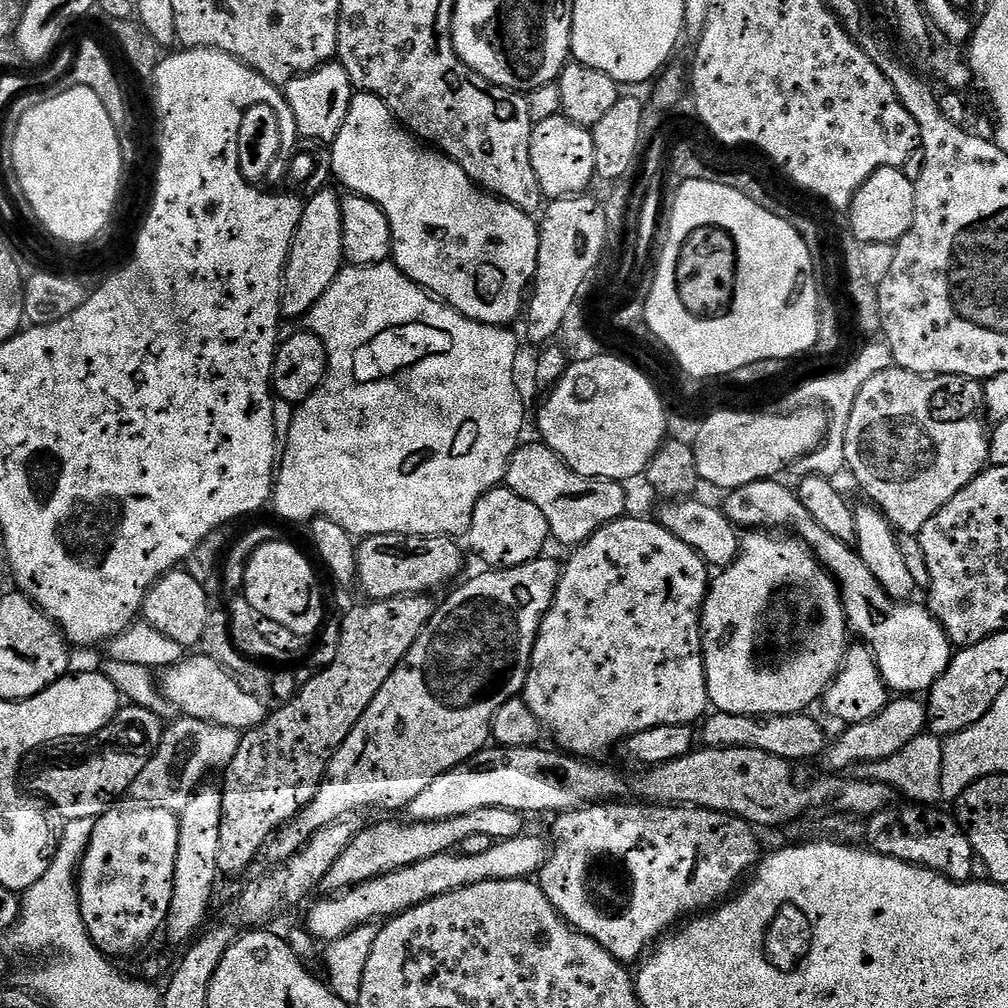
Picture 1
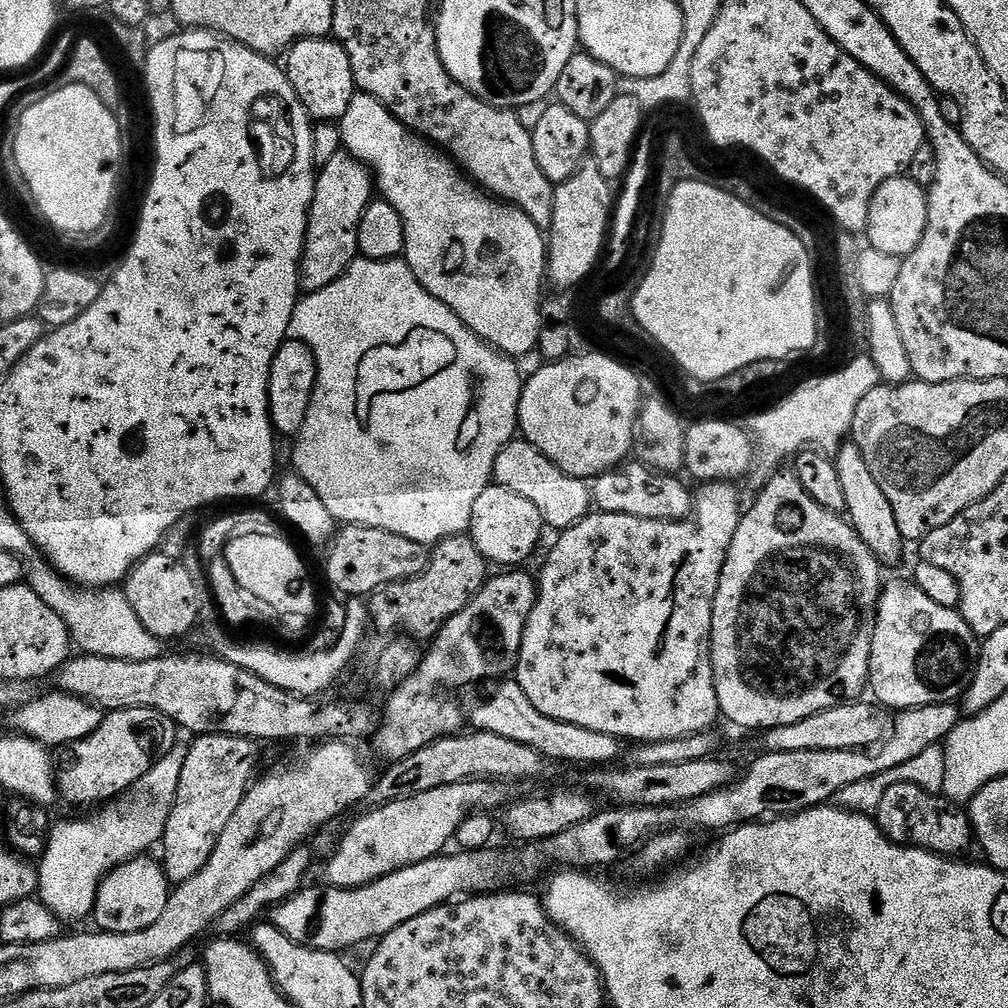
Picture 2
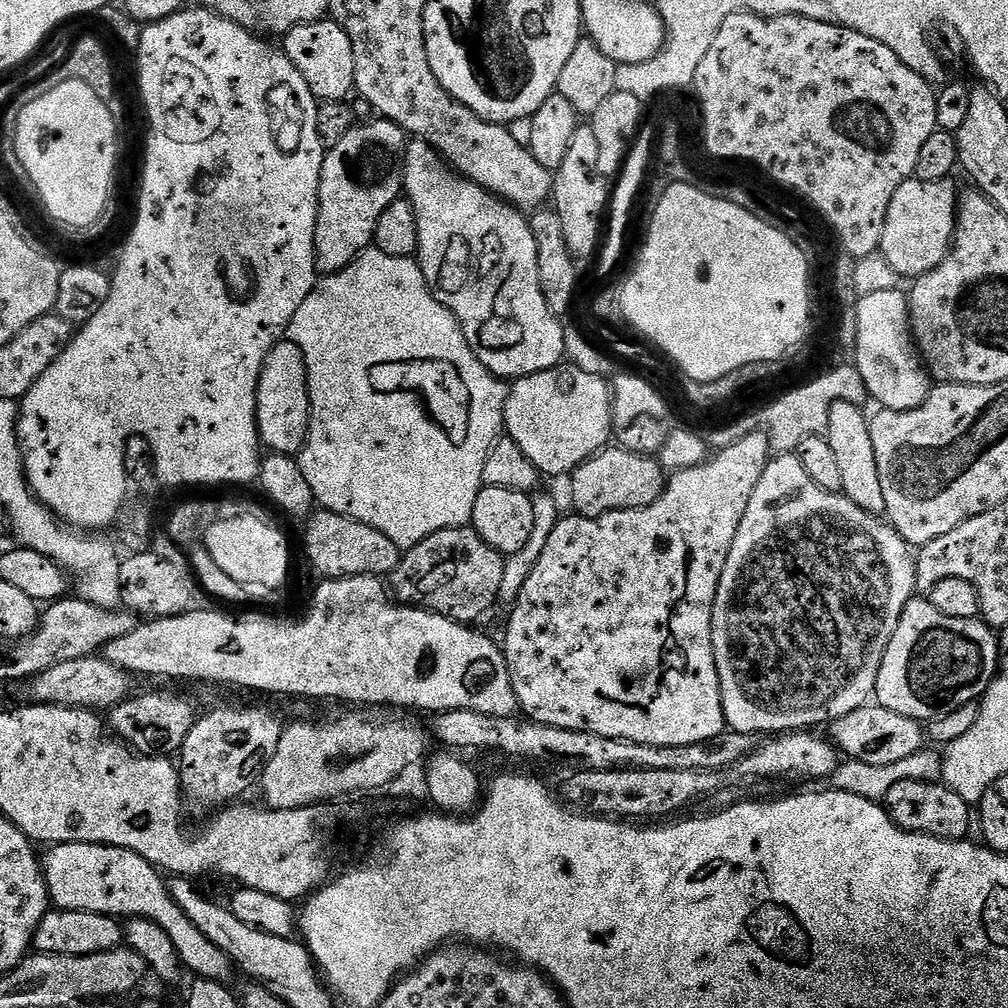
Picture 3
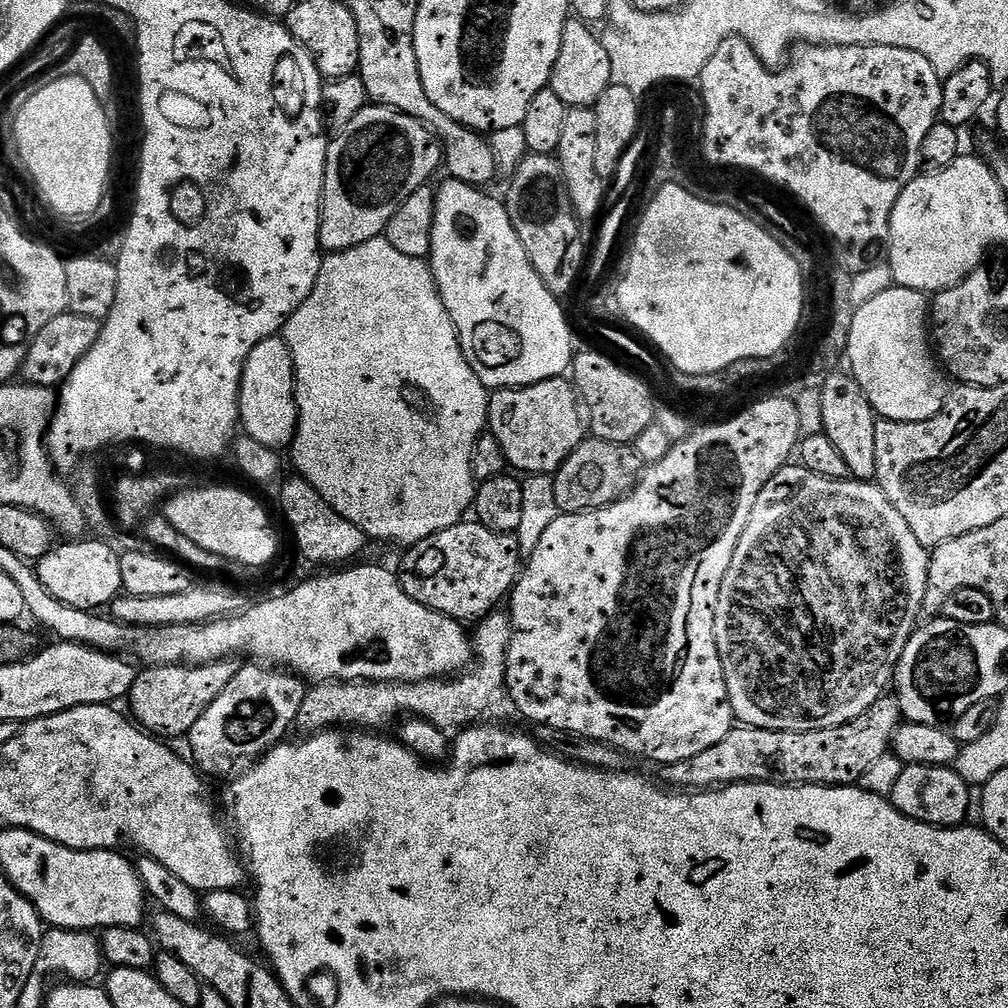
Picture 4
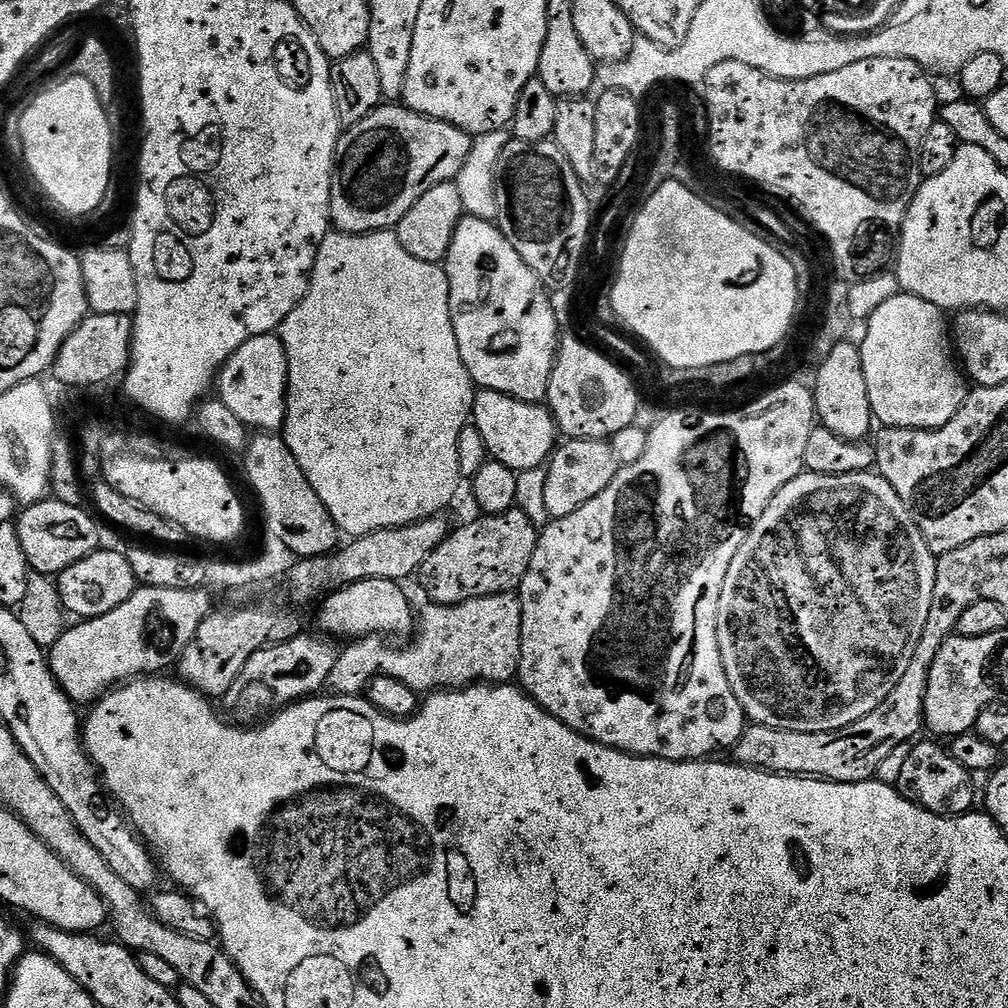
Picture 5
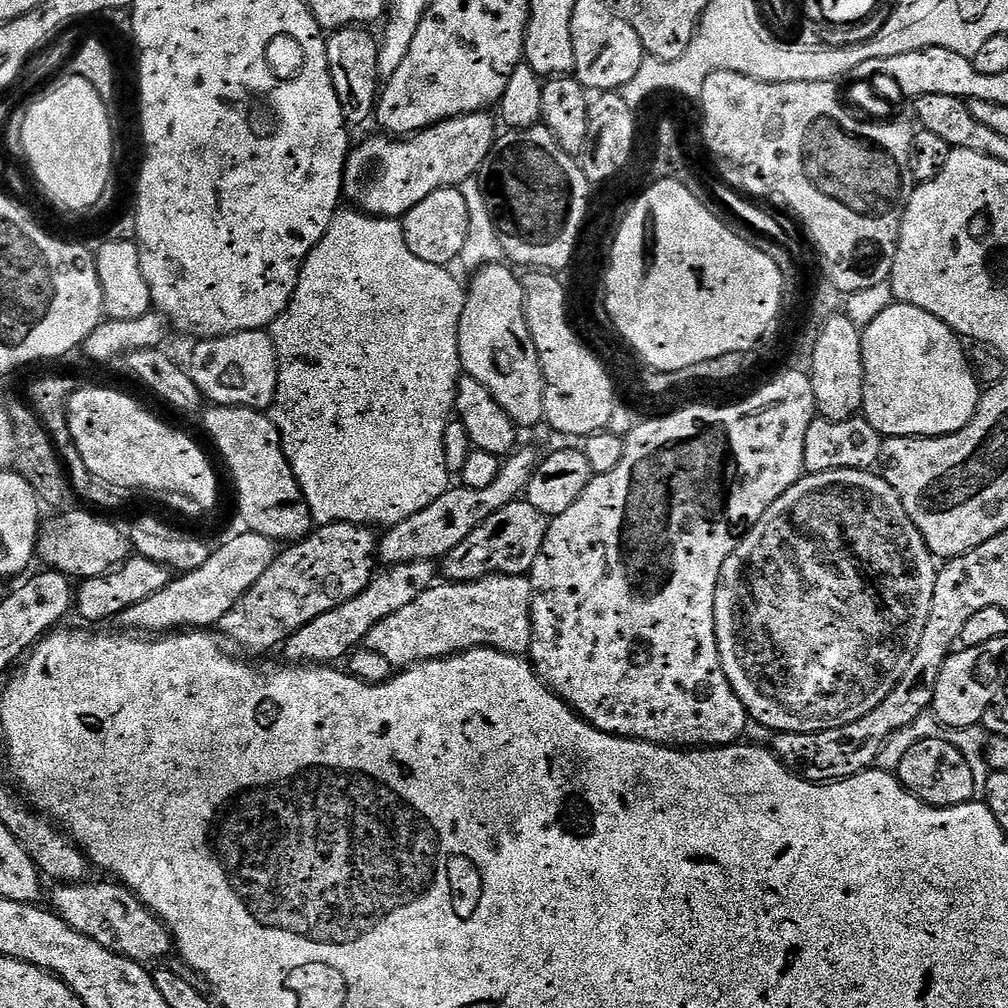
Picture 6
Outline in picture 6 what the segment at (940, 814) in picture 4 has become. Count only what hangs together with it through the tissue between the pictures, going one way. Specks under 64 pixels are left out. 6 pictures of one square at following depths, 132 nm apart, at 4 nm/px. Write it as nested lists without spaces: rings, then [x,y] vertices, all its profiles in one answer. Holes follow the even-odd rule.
[[[942,737],[926,738],[902,755],[898,779],[904,789],[935,808],[949,808],[975,801],[973,771],[962,752]]]

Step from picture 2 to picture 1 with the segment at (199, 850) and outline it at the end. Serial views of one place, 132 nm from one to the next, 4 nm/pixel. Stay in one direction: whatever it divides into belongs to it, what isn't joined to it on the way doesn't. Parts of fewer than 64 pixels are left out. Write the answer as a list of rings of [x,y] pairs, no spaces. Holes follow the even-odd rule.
[[[201,786],[179,812],[178,862],[174,862],[174,894],[170,902],[166,933],[172,944],[184,944],[196,940],[205,927],[208,907],[212,904],[212,891],[220,876],[218,870],[218,838],[222,826],[222,794],[220,788]]]

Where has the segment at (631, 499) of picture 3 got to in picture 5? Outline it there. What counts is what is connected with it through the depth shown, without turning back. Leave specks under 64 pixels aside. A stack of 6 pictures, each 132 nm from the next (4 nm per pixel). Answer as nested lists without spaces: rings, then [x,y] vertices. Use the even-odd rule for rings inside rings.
[[[565,439],[553,451],[547,463],[546,510],[552,518],[574,514],[574,510],[586,506],[590,498],[598,498],[598,494],[602,494],[606,486],[614,482],[621,467],[609,441]]]

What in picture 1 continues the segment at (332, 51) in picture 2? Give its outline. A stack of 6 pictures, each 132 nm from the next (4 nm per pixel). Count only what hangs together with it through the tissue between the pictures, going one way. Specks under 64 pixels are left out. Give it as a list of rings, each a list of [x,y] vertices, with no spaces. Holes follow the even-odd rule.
[[[338,62],[323,64],[305,76],[294,78],[283,85],[284,96],[290,106],[290,114],[294,114],[297,137],[305,140],[316,140],[319,144],[331,146],[342,134],[342,126],[346,122],[346,114],[350,114],[350,102],[354,95],[350,74]]]

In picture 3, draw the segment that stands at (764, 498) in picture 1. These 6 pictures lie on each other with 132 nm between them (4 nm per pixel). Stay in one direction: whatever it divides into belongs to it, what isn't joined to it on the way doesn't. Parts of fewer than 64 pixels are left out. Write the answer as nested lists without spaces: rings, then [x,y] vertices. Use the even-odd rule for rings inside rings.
[[[914,598],[906,610],[902,610],[902,618],[898,618],[898,630],[894,630],[890,646],[886,646],[882,670],[878,670],[875,699],[881,708],[894,710],[894,714],[902,714],[906,718],[921,722],[940,720],[943,716],[954,714],[958,706],[966,706],[966,702],[979,701],[996,679],[999,668],[998,636],[983,619],[950,618],[942,614],[942,610],[934,610],[927,598]]]

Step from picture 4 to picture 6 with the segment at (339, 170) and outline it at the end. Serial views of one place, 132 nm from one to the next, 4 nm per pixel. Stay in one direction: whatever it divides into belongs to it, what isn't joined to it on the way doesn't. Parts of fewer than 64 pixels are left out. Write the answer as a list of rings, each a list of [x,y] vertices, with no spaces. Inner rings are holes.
[[[473,110],[463,116],[455,116],[453,120],[443,120],[421,132],[407,138],[393,138],[387,134],[372,136],[360,145],[353,147],[348,153],[348,161],[344,167],[344,191],[349,205],[369,216],[381,218],[403,218],[411,208],[418,206],[422,198],[434,194],[434,190],[454,188],[477,175],[480,167],[485,167],[492,146],[498,135],[498,120],[495,115],[487,116],[487,111]]]

